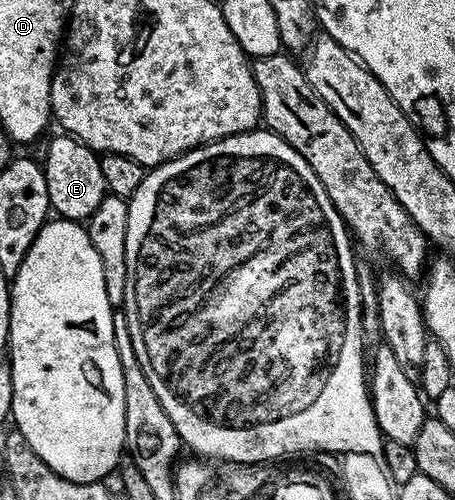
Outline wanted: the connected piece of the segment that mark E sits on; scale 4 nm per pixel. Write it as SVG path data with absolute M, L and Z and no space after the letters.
M58 136L48 143L47 154L41 157L45 183L49 187L49 203L62 220L83 223L97 211L101 199L108 194L105 175L101 175L100 154L76 137Z

